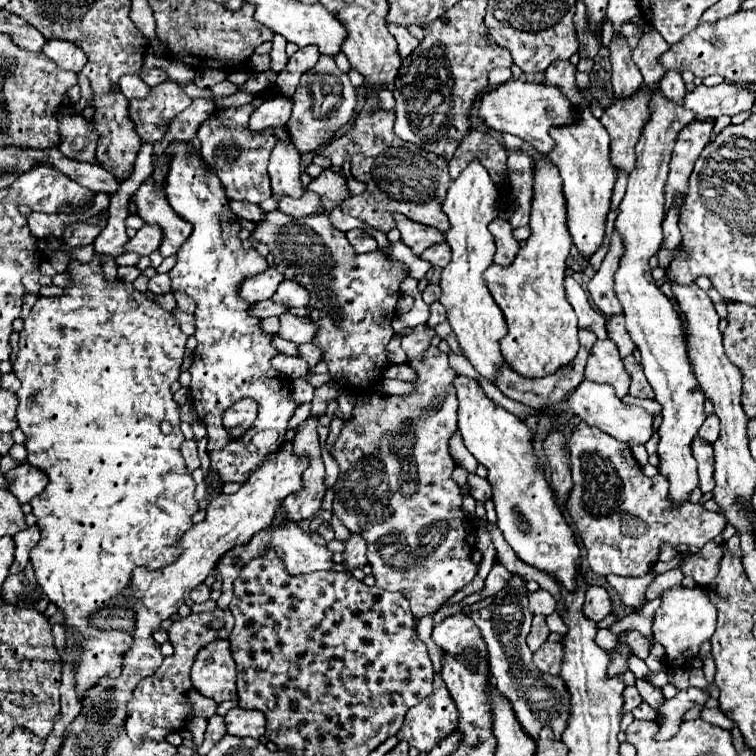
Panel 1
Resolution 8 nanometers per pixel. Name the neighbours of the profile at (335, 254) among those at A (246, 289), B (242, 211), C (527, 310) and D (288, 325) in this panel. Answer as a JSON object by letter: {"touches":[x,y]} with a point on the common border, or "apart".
{"A":{"touches":[279,272]},"B":{"touches":[265,220]},"C":"apart","D":{"touches":[315,326]}}

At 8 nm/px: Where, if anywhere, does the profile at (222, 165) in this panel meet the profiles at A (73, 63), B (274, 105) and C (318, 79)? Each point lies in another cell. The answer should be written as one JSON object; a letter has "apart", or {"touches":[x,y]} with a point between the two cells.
{"A":"apart","B":{"touches":[260,130]},"C":{"touches":[288,132]}}

